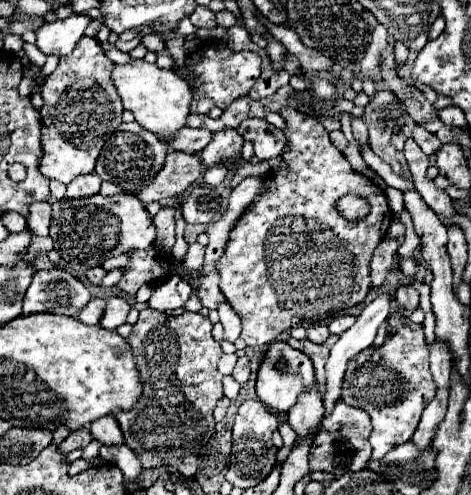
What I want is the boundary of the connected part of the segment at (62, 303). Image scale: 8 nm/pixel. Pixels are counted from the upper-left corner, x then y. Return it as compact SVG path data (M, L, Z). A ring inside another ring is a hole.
M36 270L22 302L22 314L64 314L78 316L90 300L88 288L66 270Z

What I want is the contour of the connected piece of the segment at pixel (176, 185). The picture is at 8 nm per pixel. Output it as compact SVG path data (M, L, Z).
M168 152L164 168L156 174L156 178L148 186L140 188L136 196L142 204L178 196L200 176L200 172L202 168L196 156L184 152Z

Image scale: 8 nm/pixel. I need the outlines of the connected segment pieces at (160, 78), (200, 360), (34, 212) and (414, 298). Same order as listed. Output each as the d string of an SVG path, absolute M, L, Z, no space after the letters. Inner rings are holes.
M134 60L124 66L116 66L112 70L114 86L122 98L126 110L130 110L140 126L154 132L160 140L170 142L172 134L176 134L182 126L186 126L192 102L192 88L188 82L174 70L158 68L146 60Z
M148 308L140 312L140 318L126 340L144 384L144 392L132 410L114 412L126 446L134 450L142 468L168 464L184 476L194 476L200 448L206 446L214 434L212 412L218 400L224 398L222 374L216 370L224 352L212 338L212 322L206 316L188 310L180 316L168 316Z
M36 202L30 206L30 216L28 216L28 228L32 228L34 234L38 236L48 236L52 220L52 206L48 202Z
M402 286L396 292L396 302L398 302L400 310L406 310L406 312L412 312L418 308L418 298L420 298L420 294L412 286Z

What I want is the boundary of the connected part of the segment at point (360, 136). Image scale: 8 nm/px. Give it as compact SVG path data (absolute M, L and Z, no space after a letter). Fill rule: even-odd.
M354 118L354 120L352 120L352 132L354 132L354 138L358 140L360 146L366 146L366 144L368 144L368 130L366 130L366 126L362 124L360 118Z

